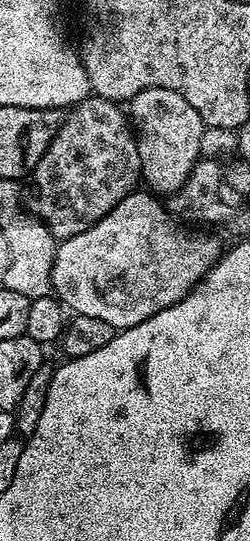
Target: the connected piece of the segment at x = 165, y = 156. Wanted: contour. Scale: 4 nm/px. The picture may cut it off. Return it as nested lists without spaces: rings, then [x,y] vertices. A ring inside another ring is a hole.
[[[148,88],[138,92],[129,99],[128,116],[138,140],[143,181],[155,195],[177,193],[187,182],[202,154],[200,148],[206,132],[202,117],[184,96],[166,88]]]

